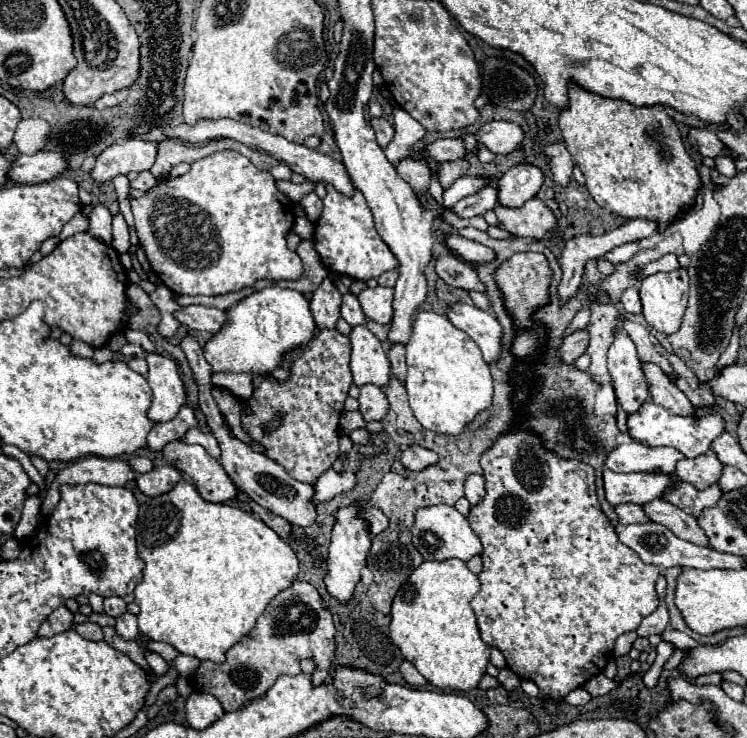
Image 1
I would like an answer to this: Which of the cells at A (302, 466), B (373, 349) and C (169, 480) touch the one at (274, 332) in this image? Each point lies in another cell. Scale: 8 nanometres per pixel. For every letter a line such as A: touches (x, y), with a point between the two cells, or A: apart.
A: touches (311, 339)
B: apart
C: apart

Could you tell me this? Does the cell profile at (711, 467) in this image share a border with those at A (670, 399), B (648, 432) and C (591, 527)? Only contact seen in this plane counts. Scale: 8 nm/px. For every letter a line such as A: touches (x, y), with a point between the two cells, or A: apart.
A: apart
B: touches (699, 455)
C: apart

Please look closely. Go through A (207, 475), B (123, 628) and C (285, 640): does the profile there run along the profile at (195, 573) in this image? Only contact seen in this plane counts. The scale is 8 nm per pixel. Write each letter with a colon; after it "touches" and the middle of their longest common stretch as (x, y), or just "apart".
A: touches (201, 496)
B: touches (137, 625)
C: touches (250, 630)

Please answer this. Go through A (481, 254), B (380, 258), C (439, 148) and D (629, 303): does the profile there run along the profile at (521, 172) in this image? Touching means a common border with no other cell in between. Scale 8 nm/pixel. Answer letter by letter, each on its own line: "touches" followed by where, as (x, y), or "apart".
A: apart
B: apart
C: apart
D: apart

